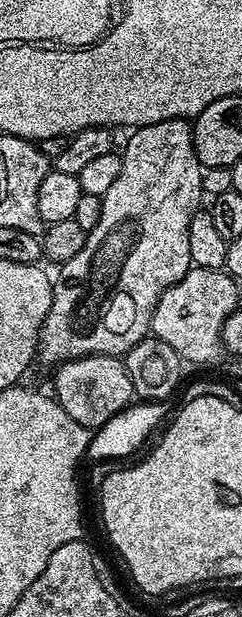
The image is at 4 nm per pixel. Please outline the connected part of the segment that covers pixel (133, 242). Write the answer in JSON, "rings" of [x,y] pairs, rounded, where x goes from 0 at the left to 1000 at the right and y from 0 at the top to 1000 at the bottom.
{"rings":[[[702,193],[562,206],[537,214],[525,245],[504,246],[500,282],[467,293],[450,313],[417,319],[417,358],[360,376],[335,410],[240,434],[244,452],[236,446],[219,459],[211,499],[161,541],[165,583],[256,592],[298,582],[347,582],[355,575],[508,579],[612,548],[657,483],[690,467],[744,459],[798,433],[789,361],[847,318],[847,277],[806,253],[789,207],[769,193]]]}

